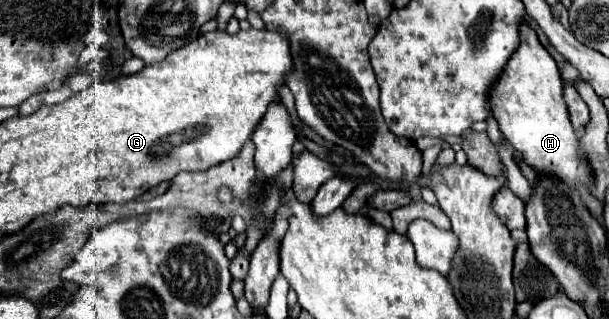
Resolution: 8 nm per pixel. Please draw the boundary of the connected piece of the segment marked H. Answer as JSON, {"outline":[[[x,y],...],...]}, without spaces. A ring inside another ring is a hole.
{"outline":[[[529,24],[519,26],[519,48],[509,58],[497,86],[493,86],[493,102],[489,102],[501,134],[521,152],[523,160],[539,172],[555,174],[569,186],[591,186],[593,176],[589,164],[579,156],[579,138],[569,122],[567,104],[563,100],[563,80],[553,56],[541,46]]]}

